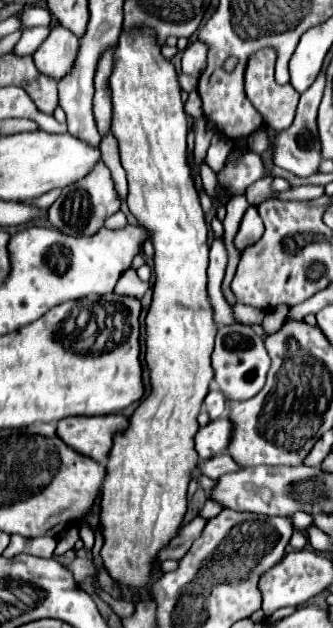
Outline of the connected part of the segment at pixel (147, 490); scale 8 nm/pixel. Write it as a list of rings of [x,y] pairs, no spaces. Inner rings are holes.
[[[150,27],[122,29],[114,47],[114,69],[108,85],[112,91],[112,135],[120,147],[120,161],[128,175],[128,209],[136,221],[148,231],[154,245],[154,295],[146,315],[146,365],[150,371],[150,393],[138,403],[136,411],[128,417],[128,427],[114,435],[114,443],[108,455],[106,479],[102,485],[102,527],[104,545],[102,561],[106,571],[120,583],[140,587],[150,581],[156,553],[166,545],[180,529],[186,513],[186,489],[190,473],[196,469],[196,451],[192,437],[198,431],[198,413],[210,383],[214,381],[214,369],[210,355],[214,349],[214,309],[208,299],[208,227],[204,211],[192,181],[192,171],[186,161],[186,135],[188,115],[180,99],[178,73],[170,59],[166,59],[156,41],[156,31]]]

